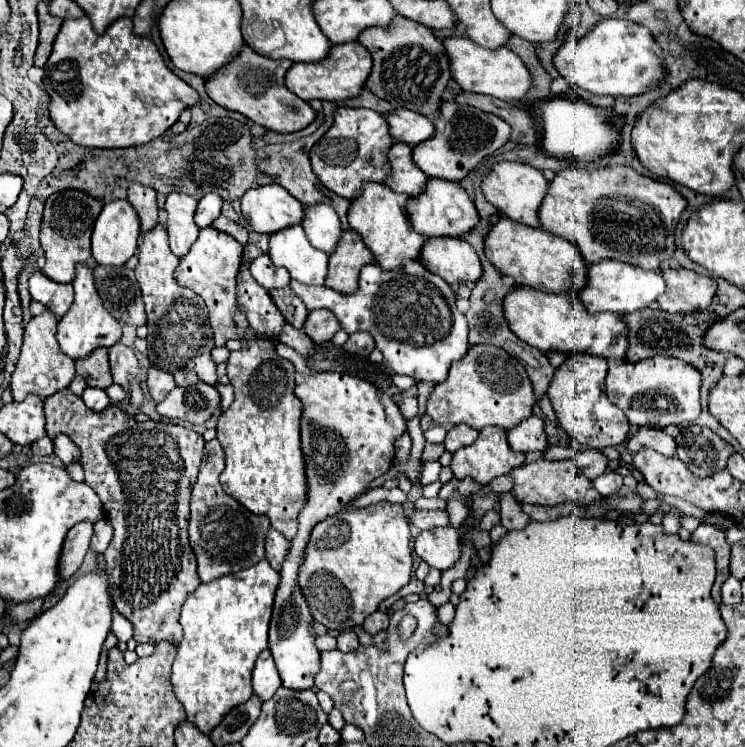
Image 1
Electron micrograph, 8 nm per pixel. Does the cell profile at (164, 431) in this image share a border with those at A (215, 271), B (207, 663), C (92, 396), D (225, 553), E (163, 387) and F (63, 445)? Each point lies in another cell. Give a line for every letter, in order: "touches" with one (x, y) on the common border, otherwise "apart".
A: apart
B: touches (180, 611)
C: touches (90, 408)
D: touches (189, 516)
E: apart
F: touches (70, 440)

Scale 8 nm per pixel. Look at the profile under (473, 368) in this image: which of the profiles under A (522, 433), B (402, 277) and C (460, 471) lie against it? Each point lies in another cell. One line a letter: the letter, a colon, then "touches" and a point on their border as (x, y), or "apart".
A: touches (520, 422)
B: touches (450, 365)
C: touches (494, 425)

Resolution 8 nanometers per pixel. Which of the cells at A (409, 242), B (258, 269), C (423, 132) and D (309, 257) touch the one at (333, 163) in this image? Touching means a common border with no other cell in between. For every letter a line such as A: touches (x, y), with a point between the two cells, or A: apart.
A: touches (362, 187)
B: apart
C: touches (388, 129)
D: apart

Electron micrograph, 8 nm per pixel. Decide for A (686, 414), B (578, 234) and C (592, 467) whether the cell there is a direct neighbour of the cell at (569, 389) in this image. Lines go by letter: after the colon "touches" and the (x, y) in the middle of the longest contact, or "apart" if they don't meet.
A: touches (613, 402)
B: apart
C: touches (592, 448)

